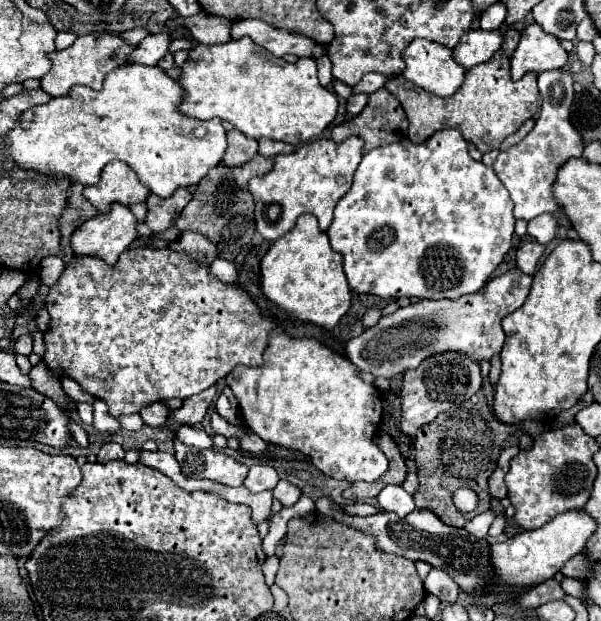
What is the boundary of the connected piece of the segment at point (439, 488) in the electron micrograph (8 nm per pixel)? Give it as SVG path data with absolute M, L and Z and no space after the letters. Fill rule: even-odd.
M476 392L472 398L456 406L454 410L440 414L436 422L420 428L414 438L414 458L418 466L418 482L420 490L414 494L416 508L428 508L436 512L436 516L456 528L464 528L468 520L486 512L490 508L490 494L488 494L488 476L496 468L496 460L502 448L502 442L510 436L514 428L498 422L490 412L488 400L484 392ZM460 488L470 488L478 496L476 510L462 514L454 504L454 492Z

